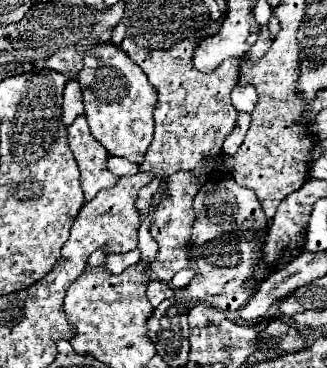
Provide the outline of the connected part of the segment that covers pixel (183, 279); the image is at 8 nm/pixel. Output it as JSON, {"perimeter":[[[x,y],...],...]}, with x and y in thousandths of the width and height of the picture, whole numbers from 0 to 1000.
{"perimeter":[[[581,728],[550,734],[550,739],[538,739],[532,755],[526,755],[526,777],[532,777],[532,783],[569,783],[569,772],[581,772],[587,755],[593,755],[593,739],[587,739]]]}

